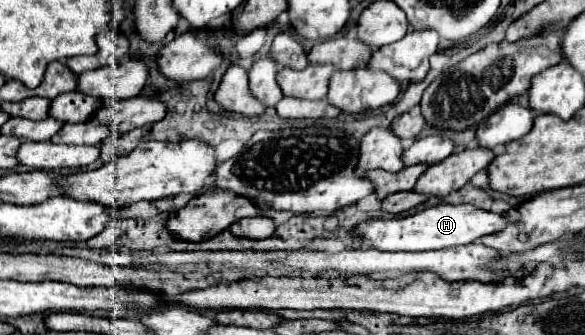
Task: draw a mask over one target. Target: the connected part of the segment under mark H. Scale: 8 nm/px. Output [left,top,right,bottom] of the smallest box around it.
[357,205,517,251]

